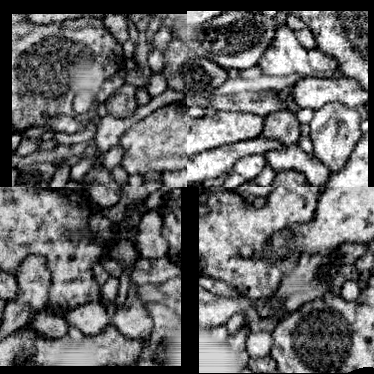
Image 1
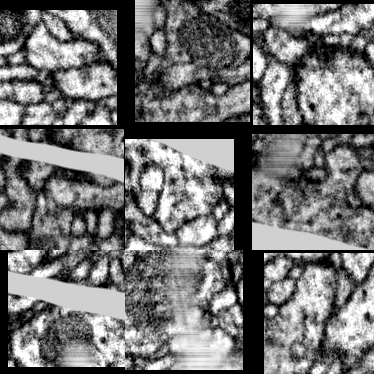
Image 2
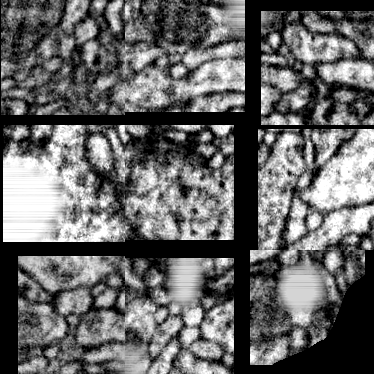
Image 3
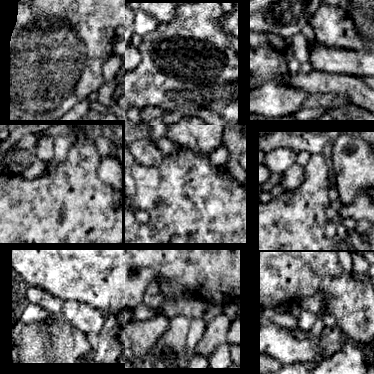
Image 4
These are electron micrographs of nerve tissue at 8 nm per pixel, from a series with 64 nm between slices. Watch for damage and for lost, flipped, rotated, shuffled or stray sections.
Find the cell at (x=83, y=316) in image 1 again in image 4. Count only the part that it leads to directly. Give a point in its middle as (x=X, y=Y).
(x=81, y=316)

